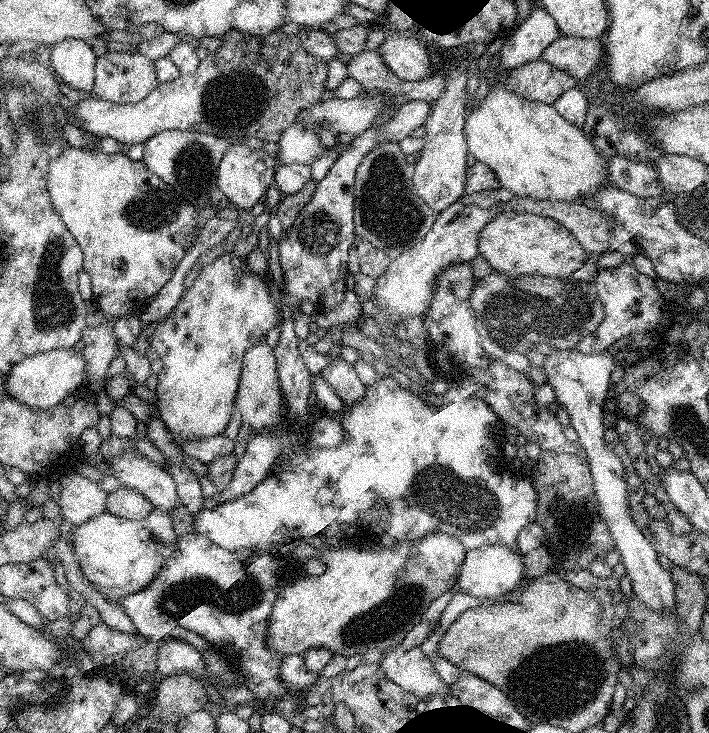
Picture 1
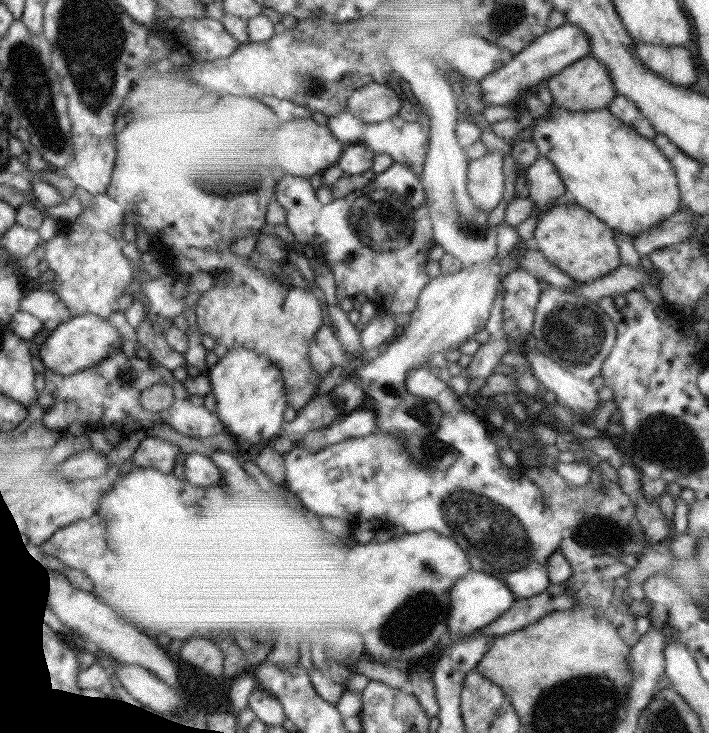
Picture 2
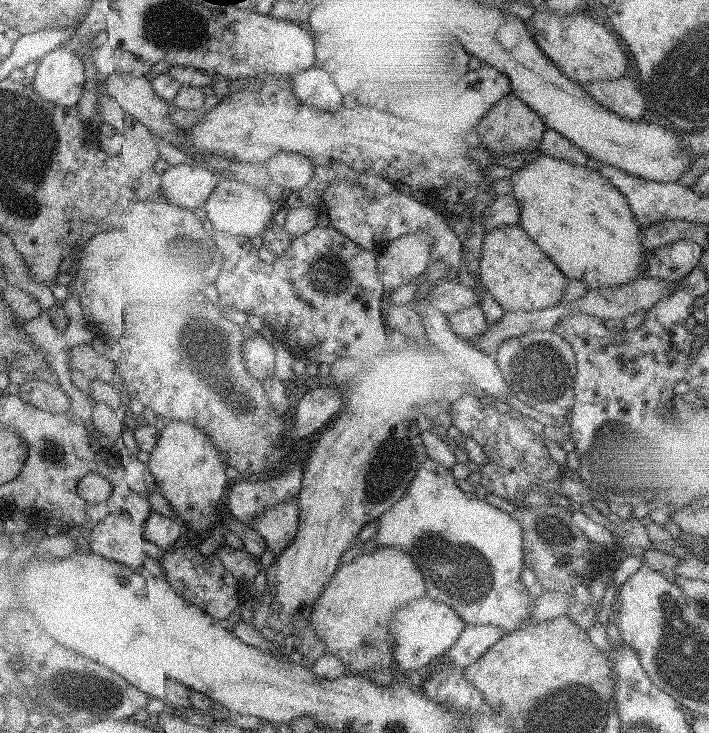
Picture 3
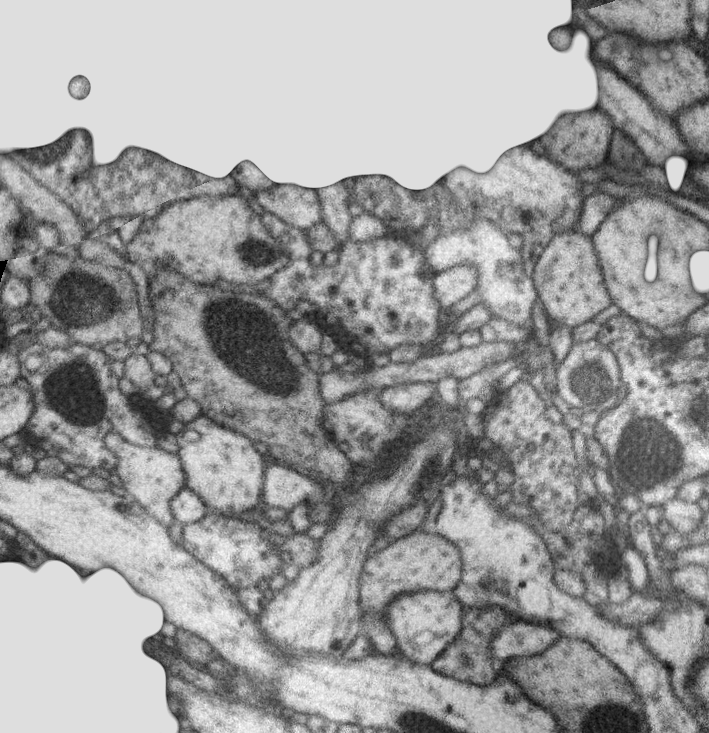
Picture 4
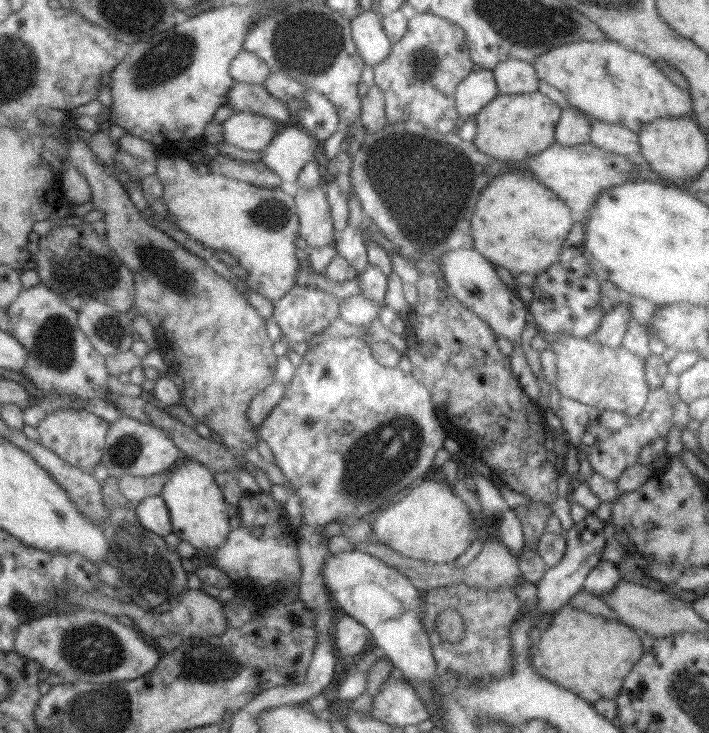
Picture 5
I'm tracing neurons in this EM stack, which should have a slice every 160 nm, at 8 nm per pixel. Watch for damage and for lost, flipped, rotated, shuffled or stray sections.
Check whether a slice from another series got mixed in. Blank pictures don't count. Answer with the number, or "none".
none

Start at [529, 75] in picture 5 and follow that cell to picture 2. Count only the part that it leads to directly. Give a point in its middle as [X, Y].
[546, 55]

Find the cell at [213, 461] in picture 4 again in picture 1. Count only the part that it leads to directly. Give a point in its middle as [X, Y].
[213, 326]

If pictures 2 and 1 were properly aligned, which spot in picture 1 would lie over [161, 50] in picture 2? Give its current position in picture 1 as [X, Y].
[106, 99]

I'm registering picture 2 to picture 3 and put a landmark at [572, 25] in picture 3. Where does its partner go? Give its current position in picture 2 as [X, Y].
[651, 1]

